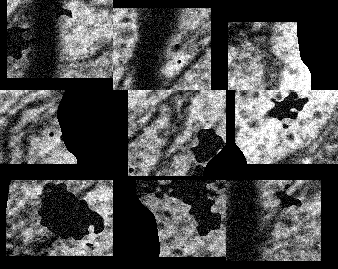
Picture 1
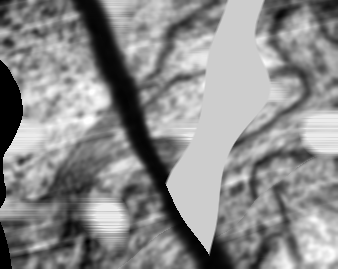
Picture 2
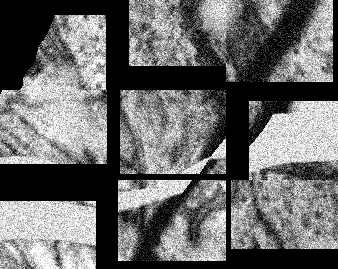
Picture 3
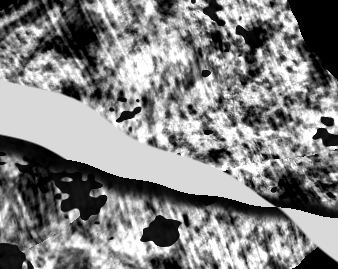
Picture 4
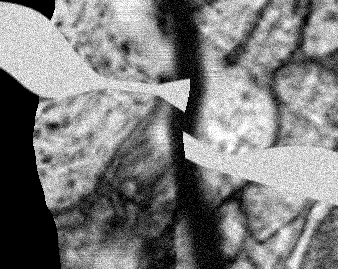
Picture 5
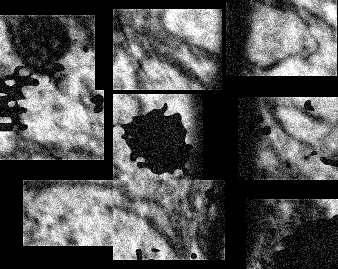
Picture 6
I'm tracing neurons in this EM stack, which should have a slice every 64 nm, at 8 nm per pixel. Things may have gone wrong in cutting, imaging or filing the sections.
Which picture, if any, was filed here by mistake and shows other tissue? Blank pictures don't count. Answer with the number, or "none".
4

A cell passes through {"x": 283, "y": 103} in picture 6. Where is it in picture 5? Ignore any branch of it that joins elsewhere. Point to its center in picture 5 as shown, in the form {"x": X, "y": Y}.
{"x": 229, "y": 233}

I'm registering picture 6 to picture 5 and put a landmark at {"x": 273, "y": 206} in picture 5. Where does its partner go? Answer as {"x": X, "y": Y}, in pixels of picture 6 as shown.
{"x": 276, "y": 32}

